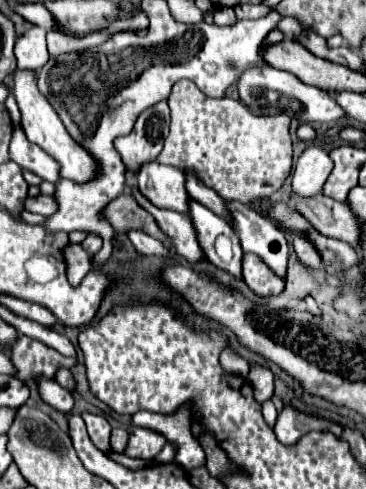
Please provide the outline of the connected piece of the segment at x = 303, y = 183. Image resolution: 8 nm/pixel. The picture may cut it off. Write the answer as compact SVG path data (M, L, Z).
M310 145L300 155L294 175L292 175L292 189L298 197L310 197L322 191L328 175L332 171L332 159L322 145Z

